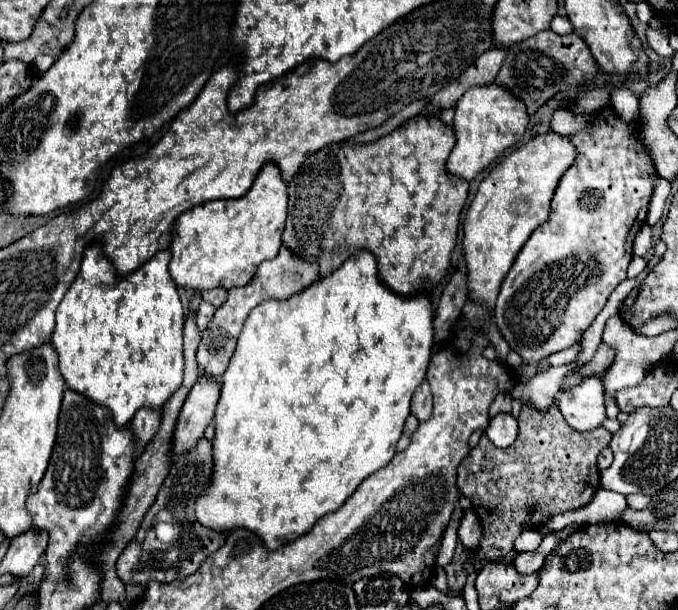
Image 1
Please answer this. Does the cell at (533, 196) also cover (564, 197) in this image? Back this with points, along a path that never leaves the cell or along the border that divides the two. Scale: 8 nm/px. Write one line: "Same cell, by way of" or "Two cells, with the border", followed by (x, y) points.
Two cells, with the border (521, 250), (531, 237), (531, 234), (541, 224), (546, 224), (549, 219), (551, 200), (555, 195), (560, 179), (576, 160), (576, 146), (573, 144)

